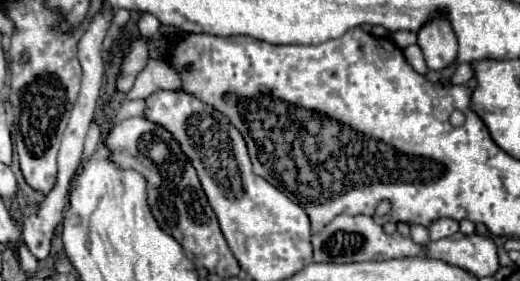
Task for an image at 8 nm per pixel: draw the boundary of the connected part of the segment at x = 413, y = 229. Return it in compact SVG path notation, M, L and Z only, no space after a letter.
M410 224L410 235L416 244L424 245L429 240L429 232L427 228L421 225Z

